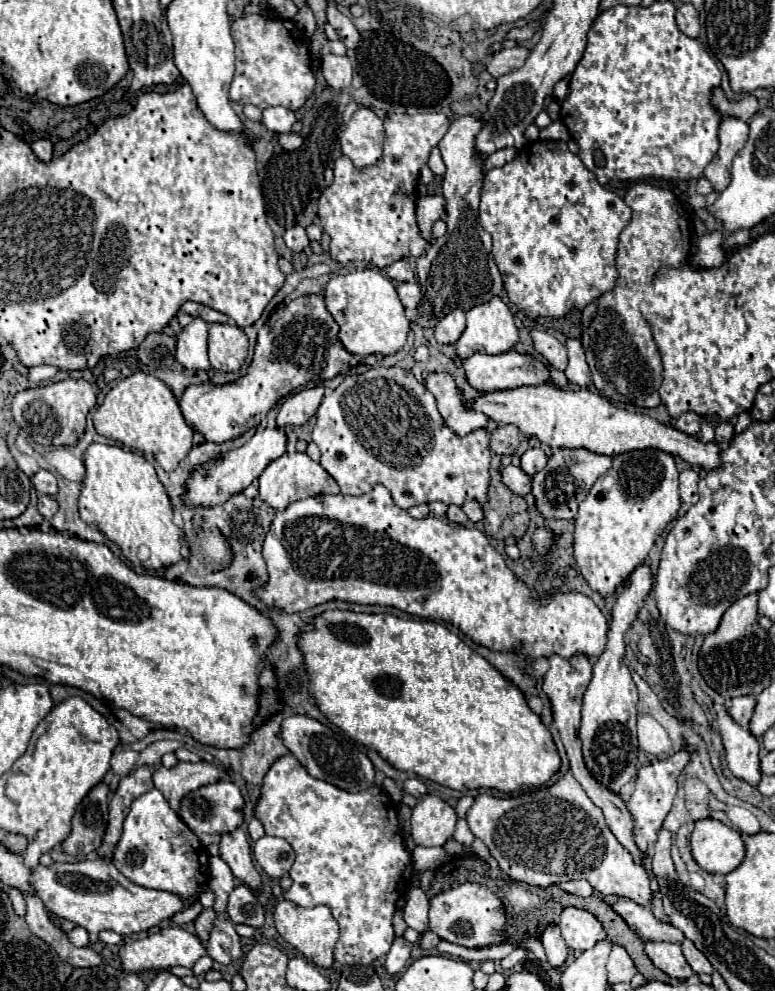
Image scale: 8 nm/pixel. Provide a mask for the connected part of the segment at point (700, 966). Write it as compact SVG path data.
M684 939L684 943L682 943L682 953L684 953L688 965L690 965L696 973L708 973L708 975L714 973L710 961L708 961L708 959L706 959L706 957L692 945L692 941Z

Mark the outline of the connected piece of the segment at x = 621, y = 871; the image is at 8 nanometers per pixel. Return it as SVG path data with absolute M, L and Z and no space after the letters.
M572 773L560 777L560 781L552 787L538 789L536 795L524 793L520 797L506 799L482 793L474 799L474 805L468 809L466 821L470 831L484 841L492 857L500 863L500 869L516 881L524 881L536 887L550 887L550 885L560 885L564 881L584 879L602 895L626 897L640 905L648 905L652 899L650 879L644 867L636 865L632 861L632 855L616 841L614 833L608 829L604 821L602 809L590 801L590 797L584 793L582 785L572 777Z

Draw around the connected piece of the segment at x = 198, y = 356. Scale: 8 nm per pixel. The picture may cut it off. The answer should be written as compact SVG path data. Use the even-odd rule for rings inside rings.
M196 317L178 335L176 359L190 371L208 371L210 363L206 355L206 339L208 339L208 323Z

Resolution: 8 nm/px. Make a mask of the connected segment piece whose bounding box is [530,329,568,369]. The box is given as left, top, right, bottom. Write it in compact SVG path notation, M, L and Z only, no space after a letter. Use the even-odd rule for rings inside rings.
M530 329L530 337L534 341L534 349L542 353L542 357L548 357L548 363L556 369L564 369L568 363L566 347L548 331L544 329Z

